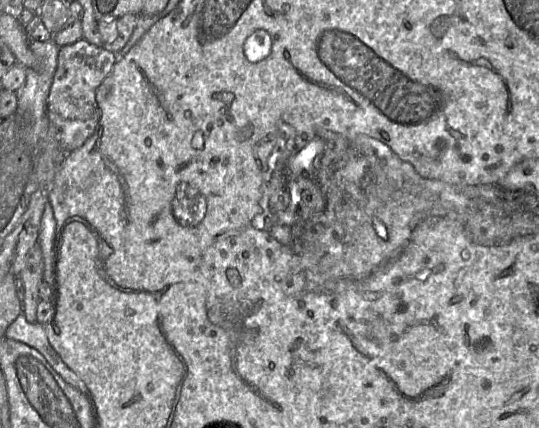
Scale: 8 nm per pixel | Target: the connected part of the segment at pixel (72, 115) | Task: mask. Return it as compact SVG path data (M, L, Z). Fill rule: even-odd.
M84 38L60 47L47 100L47 118L49 136L57 140L64 152L70 153L80 148L95 133L100 119L96 90L111 73L117 60L117 54Z

